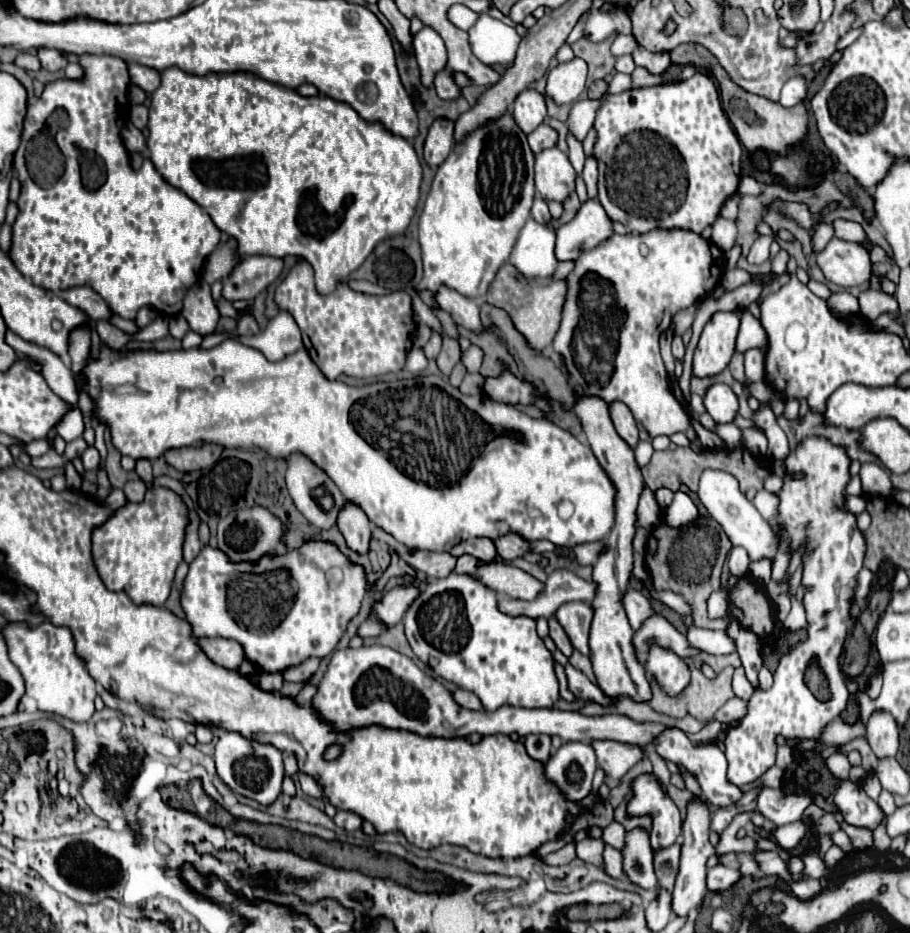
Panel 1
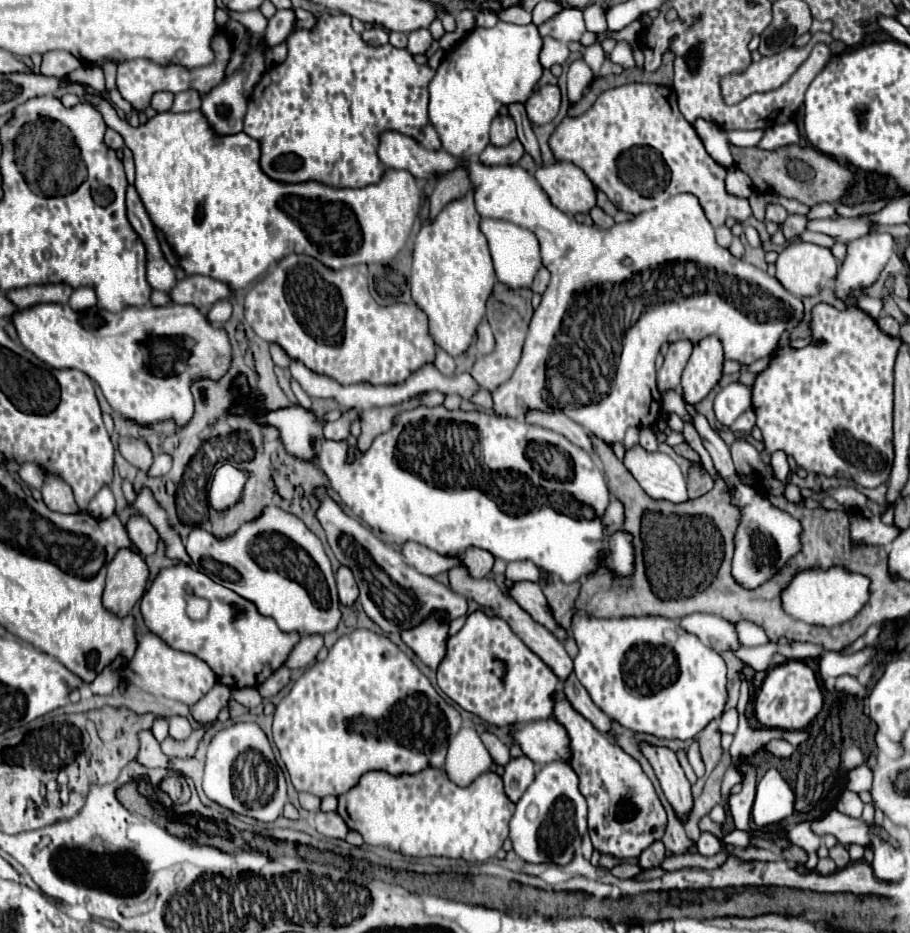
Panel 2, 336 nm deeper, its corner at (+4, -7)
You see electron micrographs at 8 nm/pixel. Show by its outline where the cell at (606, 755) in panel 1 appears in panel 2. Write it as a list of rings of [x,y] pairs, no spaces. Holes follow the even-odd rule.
[[[542,719],[512,729],[514,741],[522,747],[524,755],[530,757],[538,767],[552,761],[570,761],[570,737],[558,719]]]

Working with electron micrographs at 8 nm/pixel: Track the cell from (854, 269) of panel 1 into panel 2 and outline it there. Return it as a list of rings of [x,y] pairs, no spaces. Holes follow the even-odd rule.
[[[792,243],[788,245],[776,259],[776,279],[784,285],[786,291],[790,291],[796,297],[810,297],[820,293],[832,279],[838,275],[838,261],[834,259],[832,251],[828,247],[820,247],[814,243]]]

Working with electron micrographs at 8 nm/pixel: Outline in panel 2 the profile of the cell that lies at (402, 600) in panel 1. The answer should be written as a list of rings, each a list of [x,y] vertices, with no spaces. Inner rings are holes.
[[[264,507],[260,517],[242,523],[238,531],[224,539],[196,527],[188,535],[186,551],[198,571],[254,601],[258,611],[272,617],[282,631],[324,635],[342,621],[340,599],[334,581],[330,581],[334,573],[320,539],[302,519],[280,507]]]

